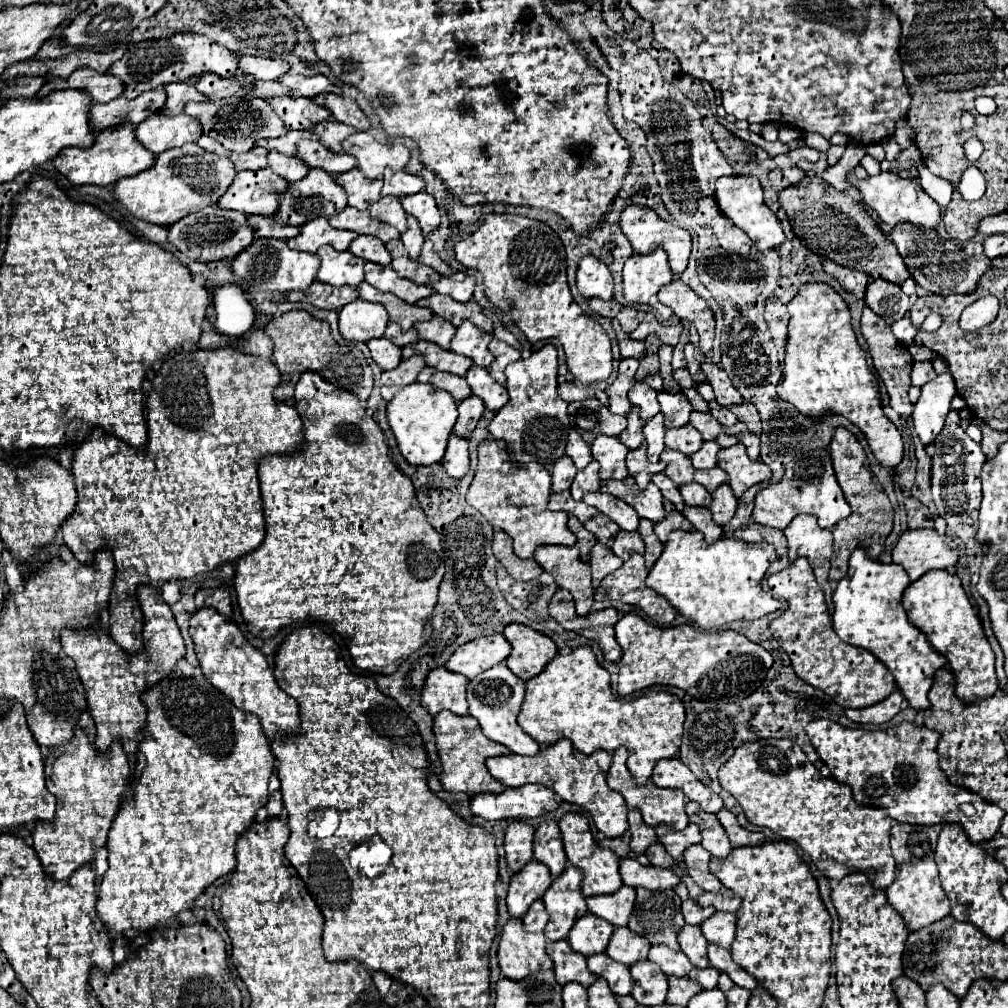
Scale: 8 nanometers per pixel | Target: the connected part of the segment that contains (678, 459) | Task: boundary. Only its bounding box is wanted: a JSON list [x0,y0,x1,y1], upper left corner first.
[660,449,694,485]

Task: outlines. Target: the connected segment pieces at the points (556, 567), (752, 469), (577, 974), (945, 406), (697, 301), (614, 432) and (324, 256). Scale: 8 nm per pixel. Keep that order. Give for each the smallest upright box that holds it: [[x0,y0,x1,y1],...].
[[534,545,594,615],[718,443,772,497],[546,939,596,987],[912,373,956,445],[658,279,714,353],[568,399,626,443],[318,245,364,287]]

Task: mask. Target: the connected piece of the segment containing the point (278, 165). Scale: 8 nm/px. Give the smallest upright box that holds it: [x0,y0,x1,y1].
[268,151,310,183]

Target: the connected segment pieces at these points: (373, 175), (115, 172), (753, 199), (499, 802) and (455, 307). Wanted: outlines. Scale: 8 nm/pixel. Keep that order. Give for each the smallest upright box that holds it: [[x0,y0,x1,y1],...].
[[344,131,410,179],[54,123,156,187],[716,177,784,251],[470,785,558,819],[418,293,494,333]]

